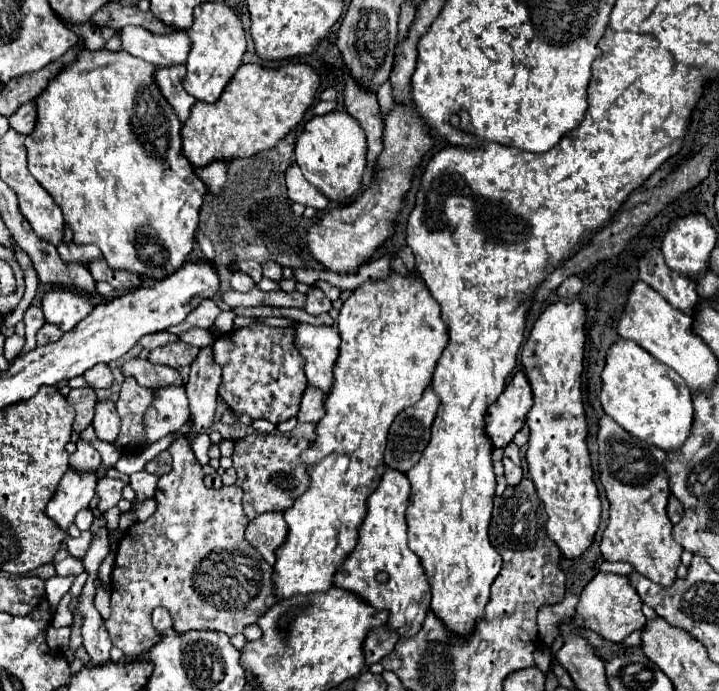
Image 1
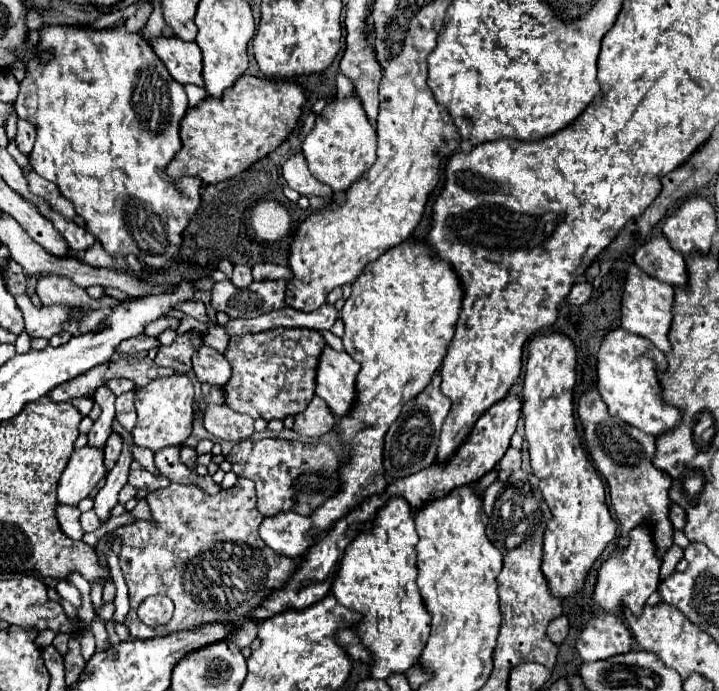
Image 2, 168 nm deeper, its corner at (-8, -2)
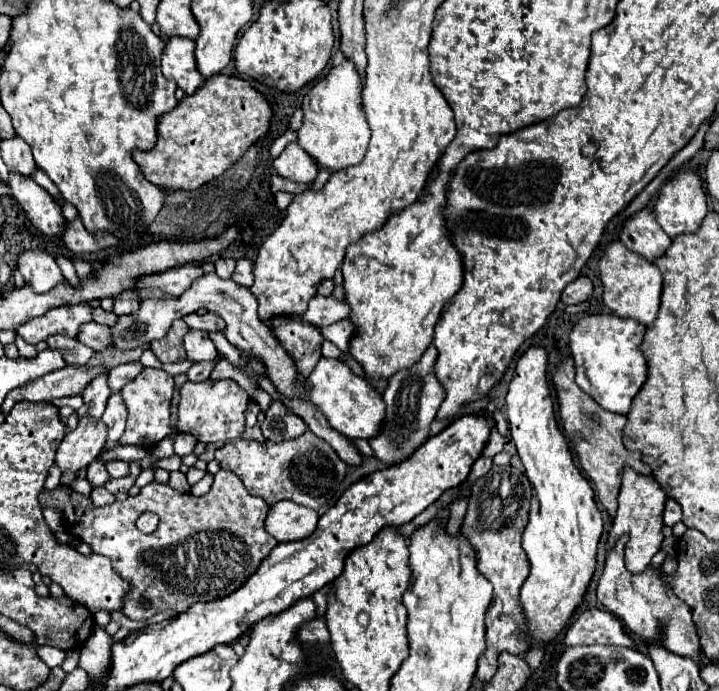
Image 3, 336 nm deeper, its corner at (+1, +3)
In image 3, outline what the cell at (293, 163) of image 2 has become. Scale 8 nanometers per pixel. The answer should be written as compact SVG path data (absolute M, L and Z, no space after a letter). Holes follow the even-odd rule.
M296 142L288 144L286 150L278 158L274 158L274 170L282 178L298 184L312 184L318 176L314 158L310 158Z

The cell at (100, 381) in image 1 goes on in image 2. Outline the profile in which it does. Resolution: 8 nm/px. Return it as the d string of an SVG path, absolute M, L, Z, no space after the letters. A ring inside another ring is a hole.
M111 379L111 381L107 383L107 387L109 387L115 395L123 395L123 393L135 389L135 381L131 381L131 379Z

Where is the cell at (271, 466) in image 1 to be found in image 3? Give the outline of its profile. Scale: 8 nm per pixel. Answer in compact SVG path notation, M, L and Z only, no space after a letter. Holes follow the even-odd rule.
M310 430L294 440L284 440L280 444L232 440L216 450L216 460L220 462L222 470L230 470L242 478L250 494L264 498L270 506L280 500L292 500L306 508L320 510L334 500L346 474L346 464L338 458L334 448Z

